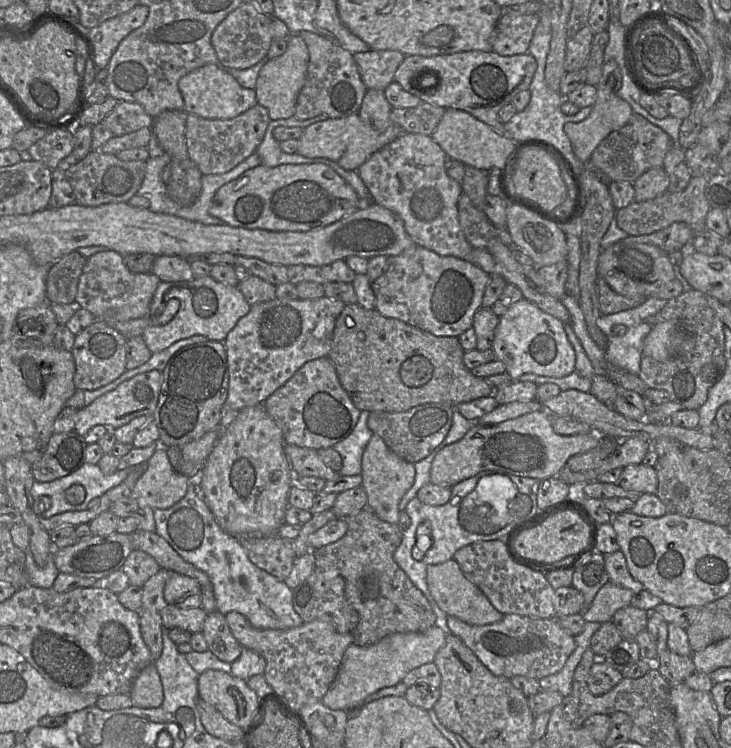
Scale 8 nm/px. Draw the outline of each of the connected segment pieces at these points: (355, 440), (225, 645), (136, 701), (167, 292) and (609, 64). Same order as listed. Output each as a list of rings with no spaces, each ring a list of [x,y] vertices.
[[[361,411],[353,431],[332,448],[342,457],[342,467],[339,473],[343,476],[359,475],[362,471],[362,455],[373,432],[367,426],[369,411]]]
[[[218,610],[207,614],[201,633],[208,650],[219,660],[232,663],[241,655],[243,647],[233,636],[225,615]]]
[[[152,663],[136,676],[128,695],[133,706],[138,708],[157,708],[162,704],[163,687],[159,674]]]
[[[210,275],[195,277],[192,281],[161,281],[151,301],[150,315],[159,316],[171,299],[177,299],[180,303],[176,315],[164,325],[148,326],[143,331],[143,340],[152,354],[193,335],[204,335],[208,340],[223,342],[238,320],[245,316],[251,307],[238,287],[218,282]]]
[[[615,60],[605,61],[602,65],[601,79],[596,85],[596,102],[590,115],[581,122],[569,122],[564,125],[564,131],[572,143],[574,153],[583,163],[590,160],[594,150],[611,132],[626,125],[634,113],[630,104],[618,95],[621,84],[622,74],[618,63]]]

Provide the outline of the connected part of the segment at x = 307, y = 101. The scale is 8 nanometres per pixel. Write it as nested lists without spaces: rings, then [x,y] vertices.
[[[310,31],[292,34],[299,35],[309,51],[306,80],[297,97],[294,116],[299,120],[307,120],[321,114],[330,118],[345,118],[358,114],[367,87],[360,76],[353,54],[333,44],[328,38]]]

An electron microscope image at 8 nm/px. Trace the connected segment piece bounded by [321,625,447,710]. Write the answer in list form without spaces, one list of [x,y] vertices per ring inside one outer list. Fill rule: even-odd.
[[[437,626],[423,632],[393,633],[375,644],[351,644],[345,651],[337,675],[321,702],[332,710],[359,709],[369,695],[396,685],[413,669],[432,663],[445,644],[446,634]]]

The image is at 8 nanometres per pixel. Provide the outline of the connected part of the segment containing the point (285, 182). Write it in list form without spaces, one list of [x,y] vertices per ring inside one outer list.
[[[261,164],[219,188],[212,199],[209,213],[233,227],[306,232],[328,226],[359,208],[360,198],[356,191],[326,164],[282,164],[276,167]]]

